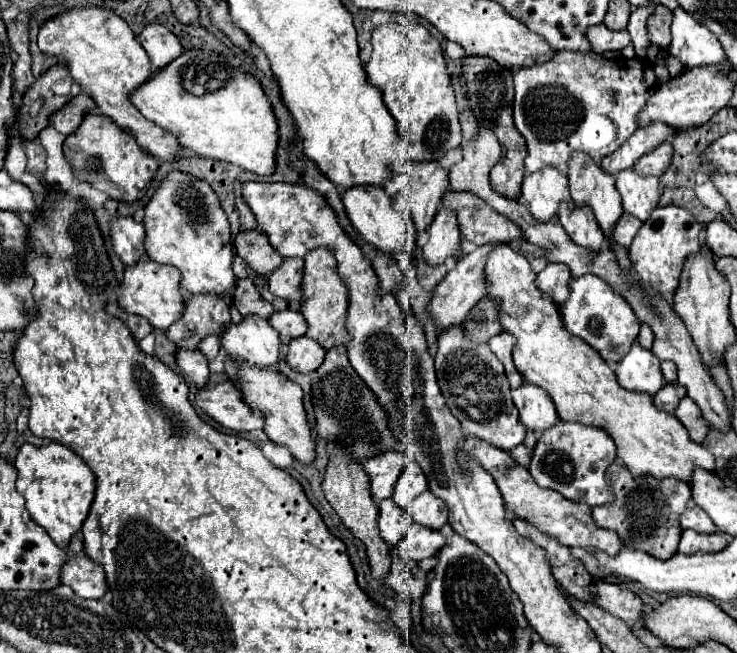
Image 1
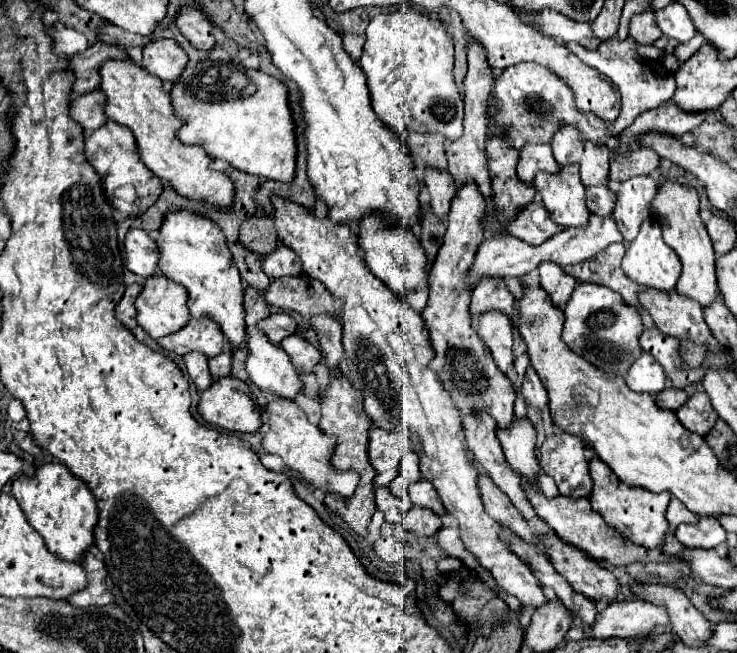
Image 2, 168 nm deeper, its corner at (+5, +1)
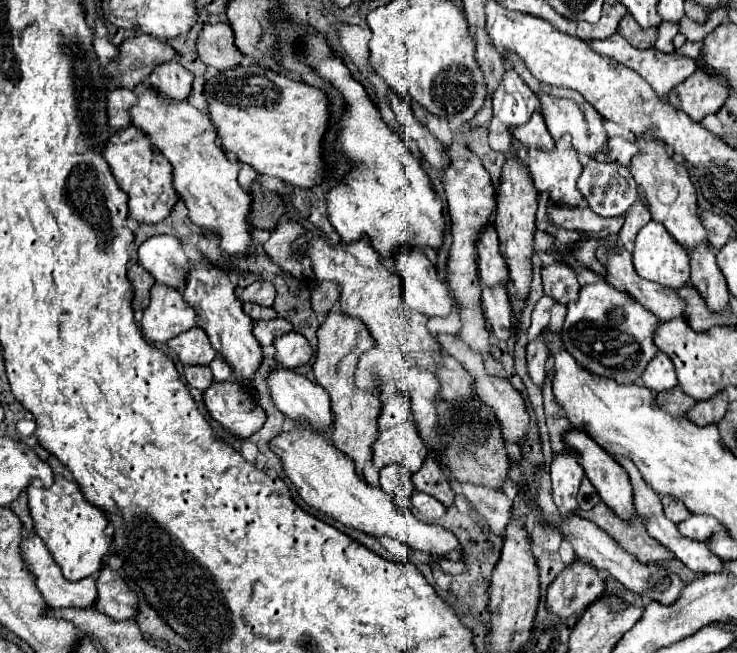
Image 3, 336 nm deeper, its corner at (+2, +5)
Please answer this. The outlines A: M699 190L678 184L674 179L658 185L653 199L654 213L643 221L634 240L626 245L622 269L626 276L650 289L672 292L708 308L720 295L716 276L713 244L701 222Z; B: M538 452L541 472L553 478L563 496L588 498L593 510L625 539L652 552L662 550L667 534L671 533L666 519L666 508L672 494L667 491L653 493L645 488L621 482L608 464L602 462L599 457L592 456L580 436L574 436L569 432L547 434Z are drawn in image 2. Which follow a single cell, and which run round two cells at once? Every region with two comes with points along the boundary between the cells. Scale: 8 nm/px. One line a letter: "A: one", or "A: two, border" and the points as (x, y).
A: two, border (653, 214), (660, 219), (662, 239), (681, 264), (675, 290)
B: two, border (592, 456), (588, 462), (588, 472), (592, 479), (592, 489), (588, 495), (589, 498)

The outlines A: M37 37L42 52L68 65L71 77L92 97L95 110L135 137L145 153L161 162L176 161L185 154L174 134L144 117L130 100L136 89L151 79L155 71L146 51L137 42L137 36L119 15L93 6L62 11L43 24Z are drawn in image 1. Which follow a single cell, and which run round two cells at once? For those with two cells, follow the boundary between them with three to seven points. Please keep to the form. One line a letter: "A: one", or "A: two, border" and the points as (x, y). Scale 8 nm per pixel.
A: one

